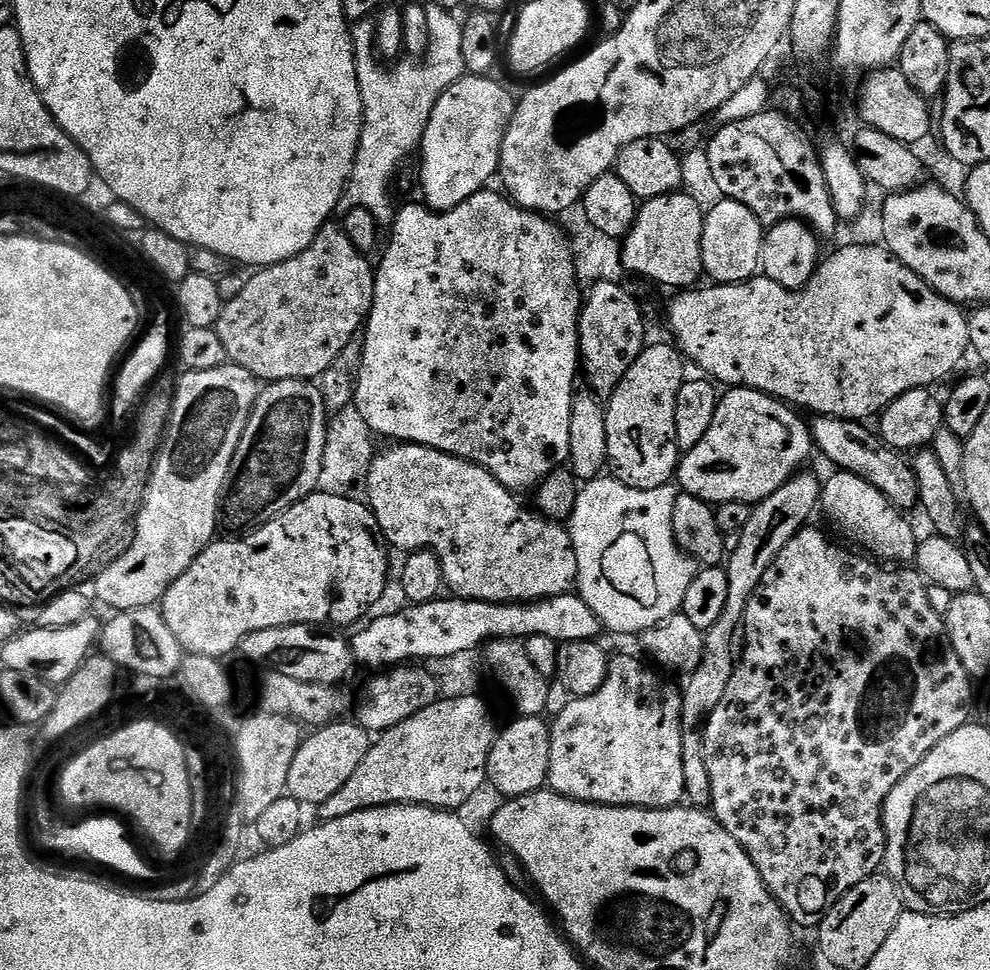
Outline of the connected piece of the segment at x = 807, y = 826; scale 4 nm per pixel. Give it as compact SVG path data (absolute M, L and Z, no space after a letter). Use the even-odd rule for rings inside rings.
M805 526L801 532L794 534L794 538L790 538L790 542L786 542L786 546L782 546L782 554L778 554L778 558L774 558L770 570L766 570L758 590L750 598L750 602L744 611L742 651L739 653L738 663L733 667L732 677L726 686L726 694L722 698L722 702L718 702L715 710L708 715L708 722L704 725L702 731L704 734L706 770L710 770L711 815L715 816L716 821L747 850L748 856L752 859L754 866L758 870L758 874L762 874L766 886L772 891L772 897L784 907L784 911L788 913L789 917L797 925L812 924L812 926L816 926L819 925L821 917L827 915L828 911L852 887L858 886L868 876L873 876L881 871L882 866L880 866L880 863L883 862L884 856L886 860L886 849L888 847L888 836L884 833L884 803L890 798L894 788L918 766L918 762L922 762L926 758L926 754L930 750L934 750L934 746L938 746L938 742L942 742L942 738L950 738L950 734L954 734L954 730L958 730L964 724L969 723L971 716L968 715L972 712L972 684L974 684L974 680L973 677L968 675L967 670L962 666L962 662L956 657L956 653L946 643L944 621L934 610L934 606L930 606L930 598L928 597L929 585L924 577L920 575L919 571L911 570L912 572L904 572L908 570L893 570L891 567L885 566L875 559L872 561L867 560L864 556L859 556L859 554L864 555L859 551L856 551L857 553L847 552L846 549L839 548L836 544L831 544L818 529L812 527Z

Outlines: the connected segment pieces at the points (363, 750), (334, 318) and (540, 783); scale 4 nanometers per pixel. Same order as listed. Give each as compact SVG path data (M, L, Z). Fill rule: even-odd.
M344 723L327 724L303 737L293 765L290 766L287 795L305 806L319 806L326 802L326 798L338 794L346 782L350 782L350 774L354 774L354 770L362 766L362 758L366 758L370 736L359 724Z
M329 222L325 224L324 229L321 230L320 235L317 236L311 246L301 256L296 257L295 260L287 260L282 264L275 264L269 268L253 271L248 276L246 286L242 286L242 294L238 294L238 298L234 298L234 302L225 304L215 326L218 338L222 338L222 346L226 346L228 360L233 364L242 366L242 370L250 370L250 374L261 382L275 382L278 380L306 380L312 382L322 377L342 350L345 350L347 344L351 340L357 339L358 333L363 329L372 309L376 273L373 261L371 264L368 260L371 259L365 253L356 249L354 242L350 242L350 238L346 238L344 229L339 223Z
M520 716L513 724L499 729L488 759L488 780L501 792L501 797L525 796L547 785L551 741L549 721L539 716Z

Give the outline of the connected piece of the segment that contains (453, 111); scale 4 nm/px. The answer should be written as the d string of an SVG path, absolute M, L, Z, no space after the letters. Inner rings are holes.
M464 75L438 98L430 114L430 122L418 149L418 161L420 160L420 184L424 187L423 203L436 212L448 212L474 194L485 191L491 185L488 183L491 182L492 176L494 180L500 171L502 142L512 116L516 113L518 100L494 79L491 75Z

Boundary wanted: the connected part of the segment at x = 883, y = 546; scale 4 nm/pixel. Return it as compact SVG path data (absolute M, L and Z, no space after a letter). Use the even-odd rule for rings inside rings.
M837 471L836 476L825 479L820 493L822 512L825 512L850 539L861 549L873 548L880 552L879 559L891 562L896 566L904 566L907 562L915 561L918 535L908 525L908 520L901 509L894 507L877 488L870 486L862 478L849 472ZM864 547L864 548L863 548ZM888 560L893 560L888 561ZM896 563L896 564L895 564Z

